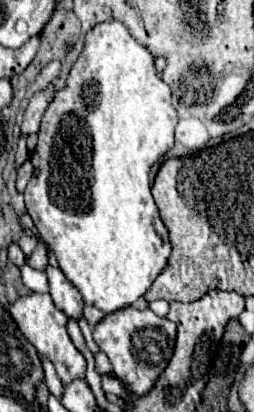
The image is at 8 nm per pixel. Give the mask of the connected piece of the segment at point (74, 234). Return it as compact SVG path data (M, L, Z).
M109 19L103 23L97 23L85 37L85 47L79 55L79 59L73 63L69 75L67 75L67 83L61 91L55 93L53 101L49 103L43 119L41 119L41 127L39 127L39 143L35 147L35 151L31 153L31 163L35 167L31 181L25 187L25 205L27 211L37 227L39 233L39 241L37 247L33 249L33 253L27 257L27 265L31 265L33 269L45 271L47 269L47 253L53 251L61 271L67 275L67 279L79 289L79 293L83 295L83 301L89 305L95 305L97 309L101 309L103 313L113 313L117 309L123 309L127 305L133 305L139 297L143 297L143 293L151 287L153 279L163 271L165 267L165 259L169 257L171 251L171 243L163 243L163 239L157 235L153 221L159 217L153 195L149 191L149 171L151 165L157 163L171 147L173 147L173 131L177 125L177 111L171 105L171 89L169 85L159 77L157 69L155 69L155 55L141 45L137 39L131 37L129 29L117 21L117 19Z

